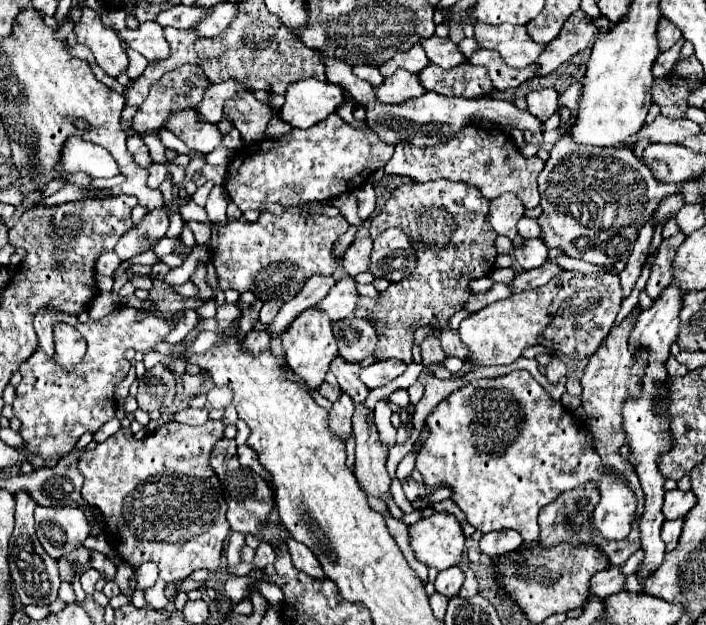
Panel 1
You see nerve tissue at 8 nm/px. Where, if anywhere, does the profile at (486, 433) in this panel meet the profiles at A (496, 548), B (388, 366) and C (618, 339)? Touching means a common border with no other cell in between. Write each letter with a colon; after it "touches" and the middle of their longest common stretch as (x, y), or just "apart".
A: touches (509, 528)
B: apart
C: touches (608, 465)

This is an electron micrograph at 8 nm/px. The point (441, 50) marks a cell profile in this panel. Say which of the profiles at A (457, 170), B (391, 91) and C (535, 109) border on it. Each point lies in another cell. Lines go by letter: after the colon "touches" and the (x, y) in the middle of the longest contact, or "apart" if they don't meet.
A: apart
B: apart
C: apart

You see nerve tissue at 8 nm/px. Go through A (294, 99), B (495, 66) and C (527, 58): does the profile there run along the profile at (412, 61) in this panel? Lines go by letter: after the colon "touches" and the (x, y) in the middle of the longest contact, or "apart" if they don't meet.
A: apart
B: apart
C: apart

